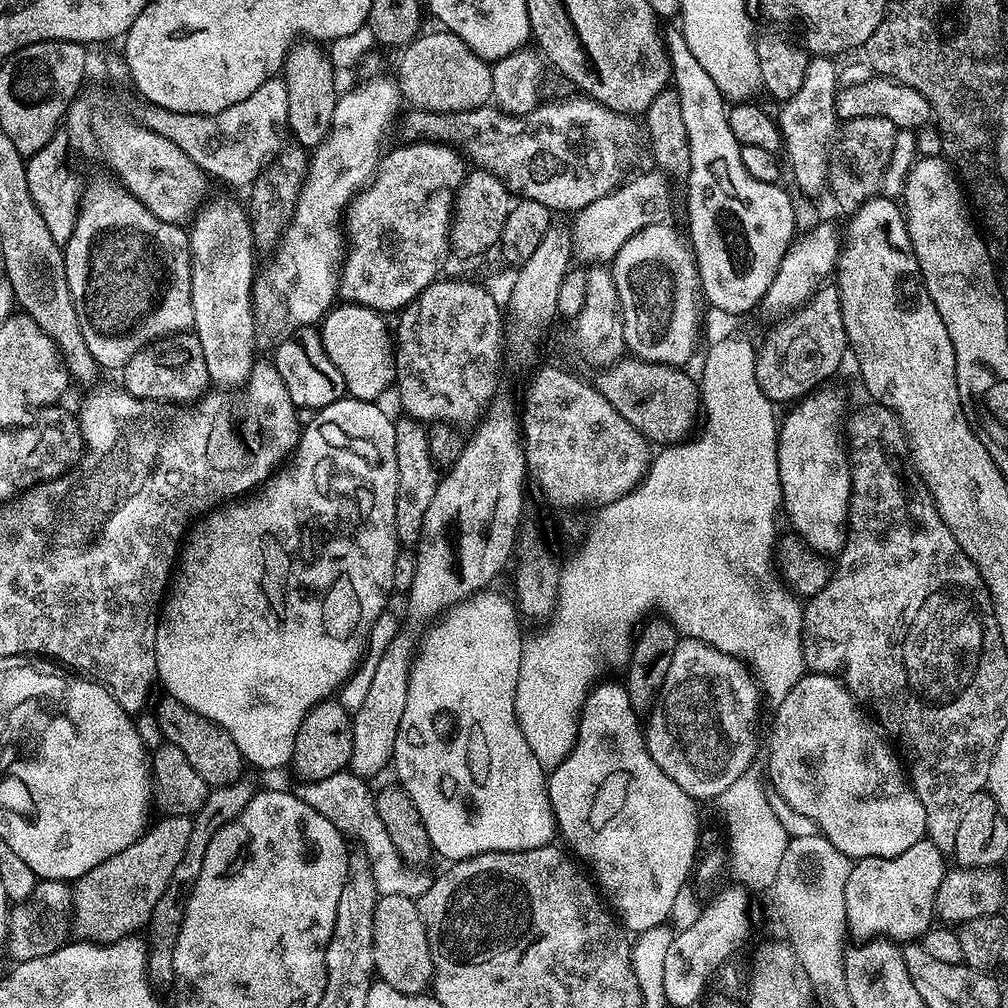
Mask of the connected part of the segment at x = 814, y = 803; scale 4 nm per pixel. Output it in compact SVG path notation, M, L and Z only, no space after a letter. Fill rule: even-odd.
M805 674L774 712L776 721L772 724L772 741L766 751L771 791L790 802L798 814L811 818L819 826L820 835L832 842L842 854L853 861L894 858L902 854L902 850L910 850L914 842L925 839L928 830L926 810L912 789L901 757L886 739L879 723L852 695L843 680L834 676Z

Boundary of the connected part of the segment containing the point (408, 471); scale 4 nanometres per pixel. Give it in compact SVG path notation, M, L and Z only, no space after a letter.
M411 418L403 419L395 421L398 494L396 495L394 522L396 523L397 541L404 546L415 546L420 543L426 510L430 510L430 502L434 502L438 483L438 468L432 463L425 425Z

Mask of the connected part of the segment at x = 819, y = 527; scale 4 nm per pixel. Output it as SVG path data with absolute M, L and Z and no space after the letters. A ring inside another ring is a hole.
M820 386L793 403L788 417L778 424L778 474L783 511L788 512L791 531L809 548L825 554L838 554L848 537L848 505L852 503L852 462L846 447L846 414L844 396L830 386Z

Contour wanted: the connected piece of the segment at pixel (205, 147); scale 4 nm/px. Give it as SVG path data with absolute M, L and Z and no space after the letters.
M273 78L262 82L250 98L242 98L234 106L226 106L213 116L203 116L202 114L178 114L165 108L153 107L150 112L150 126L153 131L162 134L182 154L186 154L200 167L201 173L213 176L216 180L221 180L224 184L233 184L236 188L247 189L254 181L263 175L265 169L271 167L276 156L286 147L286 139L289 135L287 122L287 86L283 79Z

